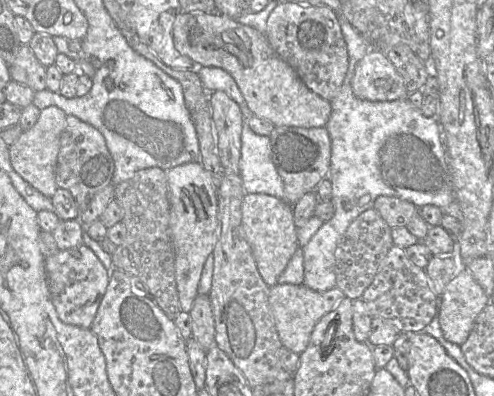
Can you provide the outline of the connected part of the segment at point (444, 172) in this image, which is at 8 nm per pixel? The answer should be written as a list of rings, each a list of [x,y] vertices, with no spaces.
[[[340,16],[340,26],[341,31],[344,37],[344,40],[347,45],[349,66],[343,81],[343,84],[340,88],[338,95],[330,101],[331,105],[331,114],[330,118],[326,124],[326,129],[329,133],[331,140],[331,159],[328,178],[331,180],[332,184],[332,198],[331,202],[335,207],[334,216],[329,220],[325,221],[318,231],[313,235],[310,241],[303,247],[304,255],[304,285],[316,292],[325,292],[334,287],[336,287],[336,278],[335,278],[335,250],[342,240],[347,228],[351,222],[356,219],[362,212],[367,209],[373,208],[374,201],[379,196],[391,196],[397,197],[413,203],[417,208],[421,208],[425,205],[434,205],[440,209],[444,209],[449,204],[454,202],[454,189],[451,172],[447,163],[447,155],[445,147],[443,144],[443,134],[439,131],[439,123],[436,121],[436,118],[425,117],[419,109],[414,107],[409,101],[409,97],[405,99],[399,99],[394,101],[367,101],[357,98],[352,91],[352,78],[354,76],[355,67],[357,63],[372,49],[374,49],[358,32],[357,30],[343,17]]]

